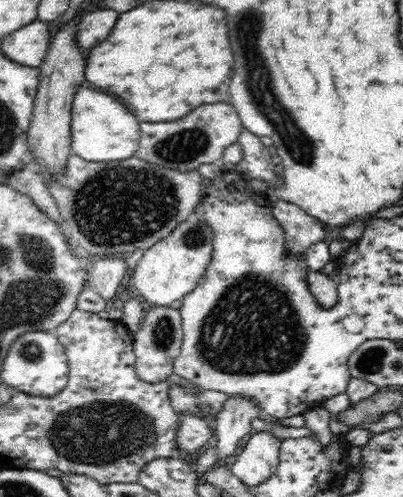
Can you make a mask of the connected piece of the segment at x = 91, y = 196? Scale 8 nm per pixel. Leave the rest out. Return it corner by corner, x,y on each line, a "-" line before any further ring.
75,154
69,155
68,163
66,166
66,171
62,177
52,181
51,179
43,176
49,183
49,190
55,199
57,208
62,212
65,224
65,231
71,236
74,242
76,242
87,255
93,256
96,254
104,255
109,258
121,255
123,257
135,252
135,250
147,250
155,242
160,242
165,236
171,234
171,230
175,226
179,225
183,220
185,220
191,213
195,212
196,206
200,203
201,195
203,192
203,186
201,184
202,177
195,172
181,172
177,170
167,169
165,167
149,164
135,156
135,158
129,158
129,160
124,161
111,161
111,162
87,162
83,160
80,156

